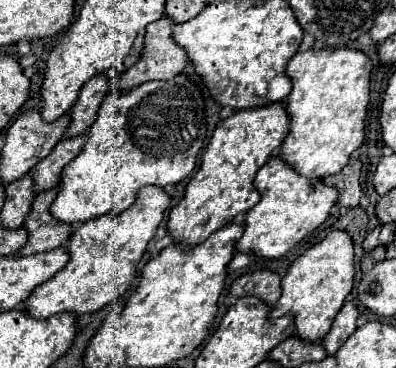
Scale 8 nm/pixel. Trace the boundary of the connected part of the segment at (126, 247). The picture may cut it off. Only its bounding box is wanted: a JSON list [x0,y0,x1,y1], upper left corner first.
[24,187,172,319]

